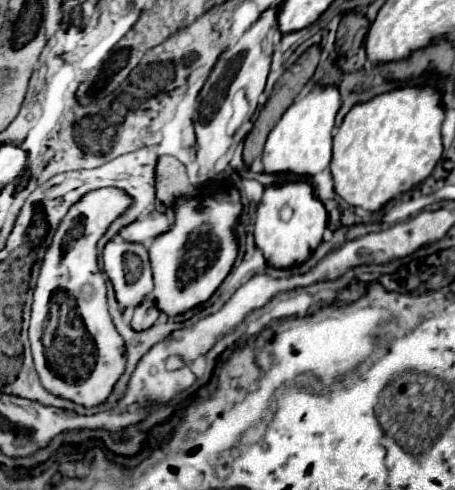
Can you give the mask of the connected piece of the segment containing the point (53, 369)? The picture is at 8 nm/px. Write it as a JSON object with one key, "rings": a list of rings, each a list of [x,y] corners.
{"rings":[[[99,187],[89,193],[85,193],[61,219],[57,225],[51,245],[45,249],[45,257],[39,269],[37,285],[33,291],[33,305],[31,305],[31,323],[29,323],[29,343],[31,353],[35,361],[37,375],[41,379],[41,385],[67,401],[73,401],[77,405],[83,405],[87,409],[97,407],[107,401],[111,395],[115,383],[121,379],[125,371],[125,343],[121,335],[117,333],[109,309],[107,309],[107,285],[103,279],[103,273],[97,263],[97,243],[109,229],[109,225],[125,215],[125,211],[131,207],[133,197],[125,189],[117,187]]]}

